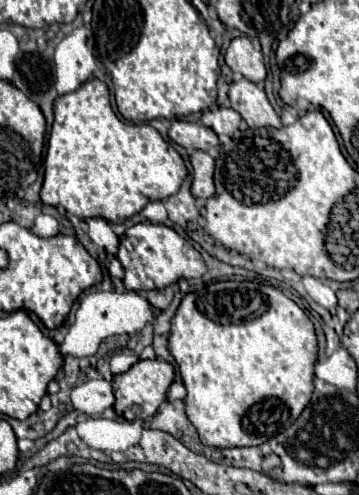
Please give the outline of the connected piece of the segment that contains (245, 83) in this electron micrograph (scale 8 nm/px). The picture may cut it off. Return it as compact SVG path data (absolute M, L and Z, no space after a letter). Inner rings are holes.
M240 79L230 85L228 91L232 109L242 115L248 127L282 127L280 117L272 109L266 93L248 79Z

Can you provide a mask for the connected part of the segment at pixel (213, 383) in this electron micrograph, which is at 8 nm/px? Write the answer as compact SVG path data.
M216 281L202 291L188 293L172 319L168 349L178 363L188 391L184 399L186 415L196 427L200 441L210 447L262 445L298 419L314 391L312 379L318 353L314 325L292 299L272 285L260 285L256 281Z

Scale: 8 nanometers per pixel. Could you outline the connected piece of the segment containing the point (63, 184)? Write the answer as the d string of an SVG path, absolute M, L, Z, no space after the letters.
M88 79L78 91L60 95L54 101L54 125L48 139L48 153L44 161L44 183L42 203L52 207L64 207L78 219L102 217L110 223L124 223L128 217L138 213L148 201L160 201L174 195L188 171L180 153L168 145L160 133L148 123L120 121L110 105L110 91L104 81Z

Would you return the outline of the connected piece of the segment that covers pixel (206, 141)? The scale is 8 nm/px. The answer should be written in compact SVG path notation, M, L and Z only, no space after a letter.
M174 121L168 131L168 137L184 149L208 151L210 147L218 145L218 137L216 133L212 133L212 129L188 121Z

